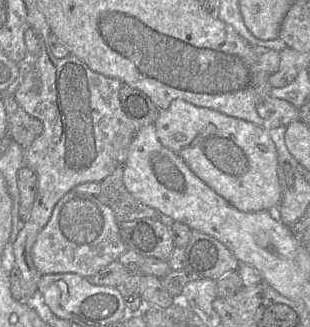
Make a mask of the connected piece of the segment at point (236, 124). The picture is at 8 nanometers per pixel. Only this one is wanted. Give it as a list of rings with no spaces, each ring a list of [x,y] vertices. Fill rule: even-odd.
[[[175,99],[154,122],[161,144],[181,157],[217,194],[244,212],[275,211],[282,199],[277,150],[268,130],[253,123]]]

